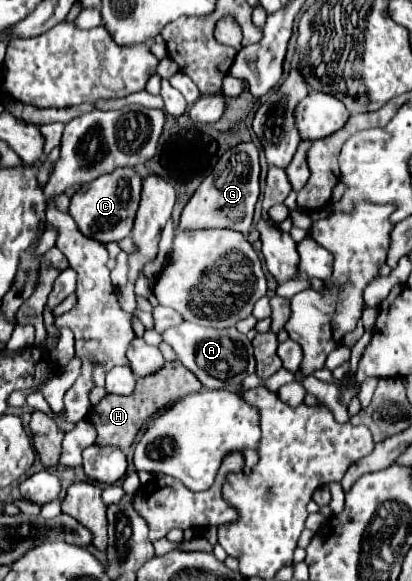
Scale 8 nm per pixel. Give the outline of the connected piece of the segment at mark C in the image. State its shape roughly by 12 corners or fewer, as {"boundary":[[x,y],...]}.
{"boundary":[[114,170],[72,196],[70,216],[102,244],[132,230],[142,178]]}

